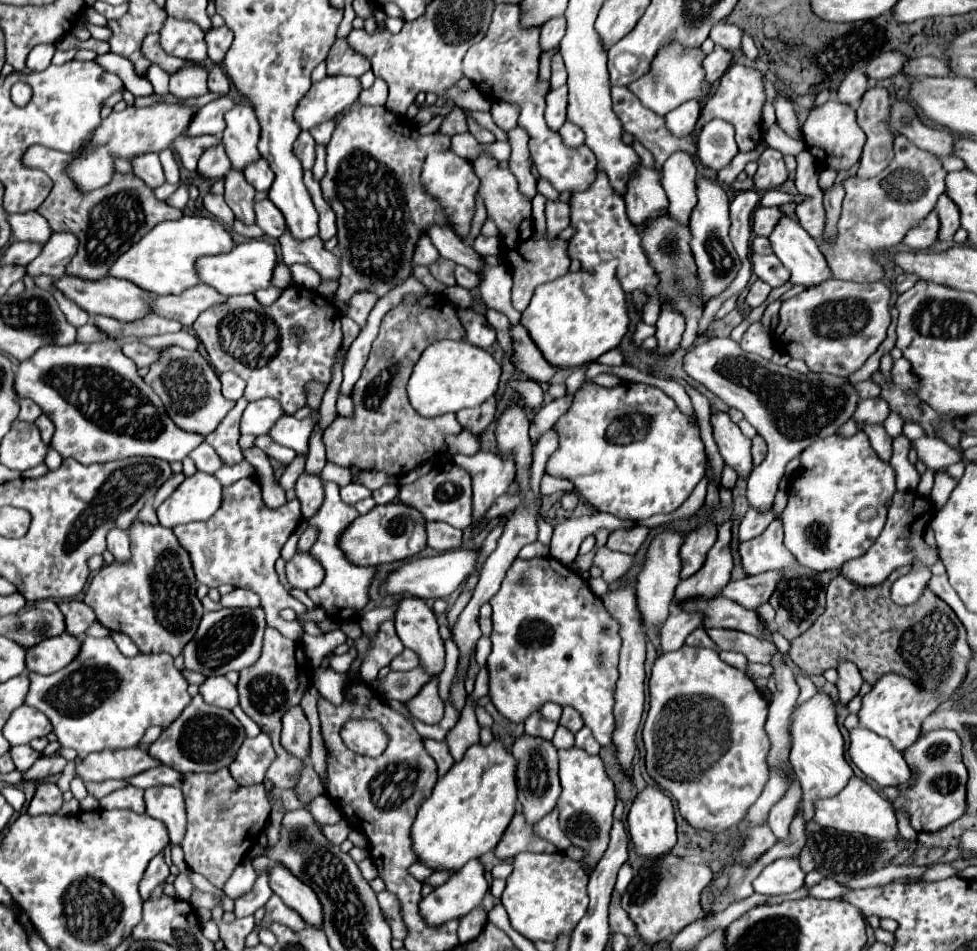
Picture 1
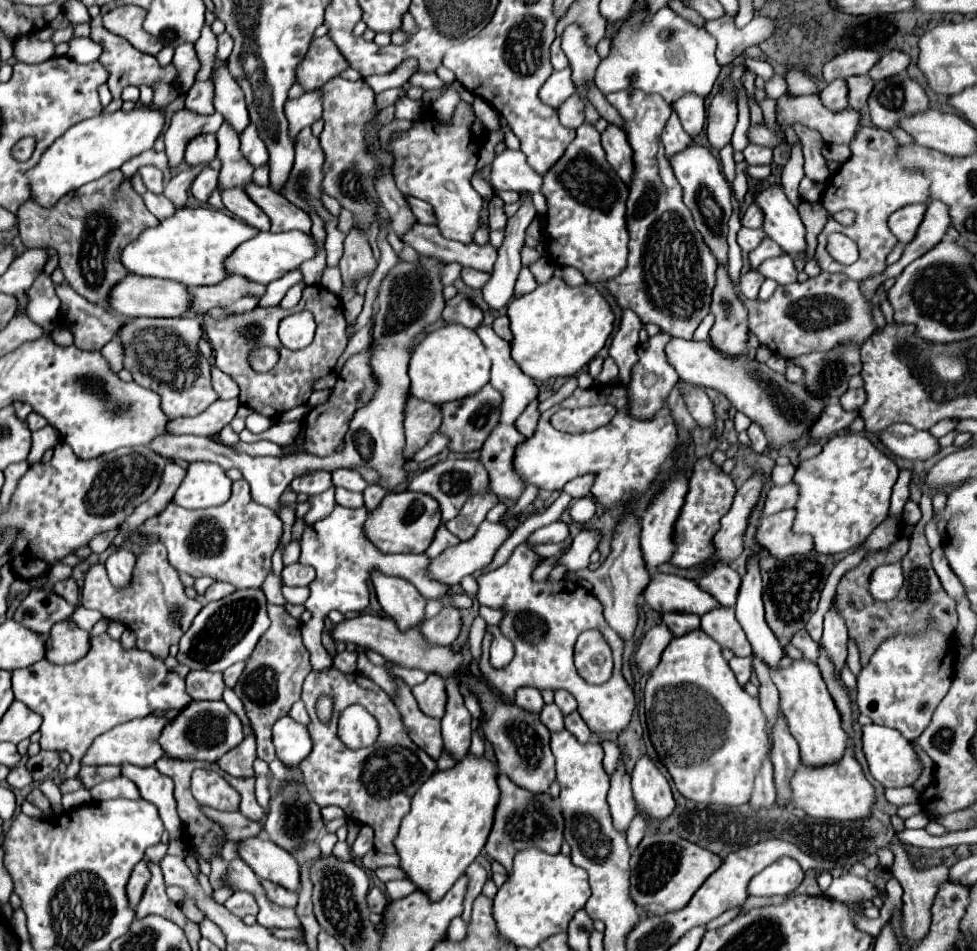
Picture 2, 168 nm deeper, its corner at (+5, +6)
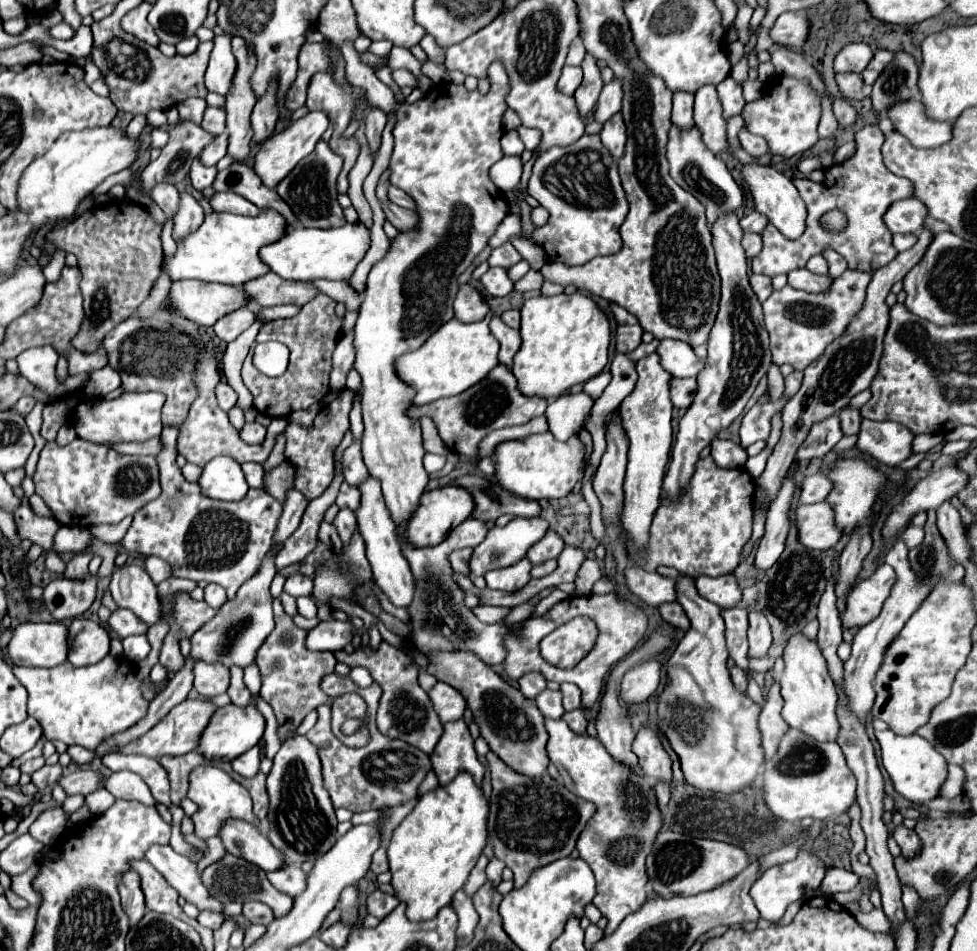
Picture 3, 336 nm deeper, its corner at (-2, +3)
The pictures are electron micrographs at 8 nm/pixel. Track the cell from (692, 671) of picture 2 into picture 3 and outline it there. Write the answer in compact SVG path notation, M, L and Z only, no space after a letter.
M687 575L677 579L677 603L687 613L691 625L683 635L683 639L677 643L677 649L667 663L671 685L665 687L665 691L659 695L657 725L661 733L667 735L673 751L679 755L687 783L691 783L693 787L701 787L703 791L735 793L747 787L757 777L757 773L761 773L763 747L761 747L761 733L757 727L761 707L753 703L745 693L737 693L733 681L729 679L725 623L721 619L721 607L713 605L711 601L705 601L695 589L695 579Z

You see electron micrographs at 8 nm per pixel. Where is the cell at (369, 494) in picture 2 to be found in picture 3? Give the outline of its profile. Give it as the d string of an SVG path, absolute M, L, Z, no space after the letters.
M369 475L359 485L359 491L361 491L361 503L355 511L355 515L357 515L359 533L367 545L367 559L369 559L369 565L373 571L373 581L383 589L383 593L391 599L393 605L407 609L409 603L413 601L413 575L409 571L409 563L401 555L399 539L395 535L395 523L391 521L391 515L385 507L385 501L383 501L381 483L379 483L379 479Z

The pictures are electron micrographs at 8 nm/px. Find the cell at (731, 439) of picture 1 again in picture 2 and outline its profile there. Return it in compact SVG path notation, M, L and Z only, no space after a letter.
M688 386L688 388L684 388L684 400L686 400L686 406L688 406L692 418L698 422L698 426L704 426L704 428L714 426L714 420L716 420L714 404L710 402L710 398L706 396L704 390Z

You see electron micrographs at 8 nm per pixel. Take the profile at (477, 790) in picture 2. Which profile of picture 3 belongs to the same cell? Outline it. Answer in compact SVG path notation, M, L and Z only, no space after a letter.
M461 773L449 785L425 793L393 831L387 847L391 885L393 895L407 905L409 921L433 919L467 883L487 841L487 815L489 805L481 787Z

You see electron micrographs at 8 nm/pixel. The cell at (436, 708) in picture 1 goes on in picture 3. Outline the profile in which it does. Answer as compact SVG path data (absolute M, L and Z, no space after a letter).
M441 681L429 691L429 697L433 699L433 705L437 707L437 713L439 713L443 723L461 719L465 709L467 709L465 697L455 687L441 683Z

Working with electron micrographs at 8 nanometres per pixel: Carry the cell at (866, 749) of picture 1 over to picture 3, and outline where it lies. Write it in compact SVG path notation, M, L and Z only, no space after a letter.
M891 729L887 731L877 731L875 733L879 745L881 745L881 761L885 771L889 773L895 791L901 793L903 797L907 797L913 803L927 803L935 797L939 797L941 785L947 779L947 761L943 759L941 753L937 753L933 749L933 745L929 745L925 739L921 739L919 735L897 735Z

